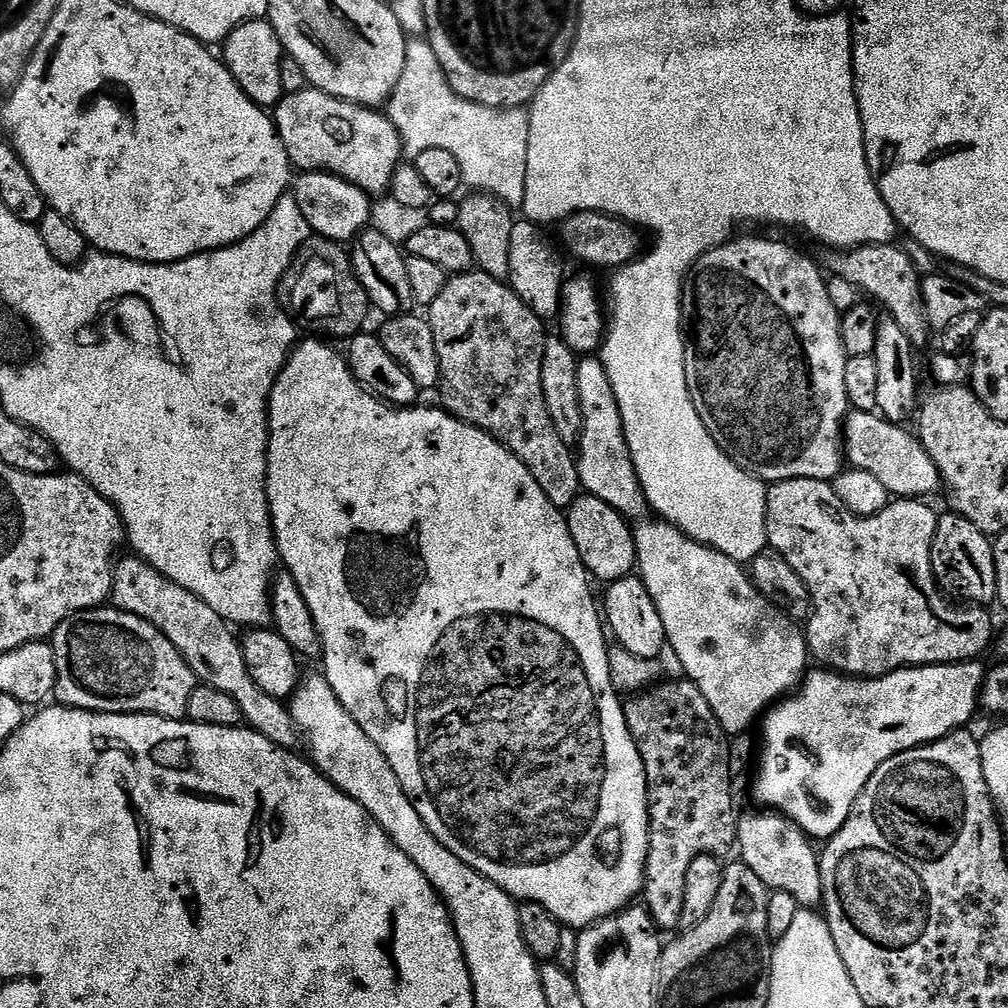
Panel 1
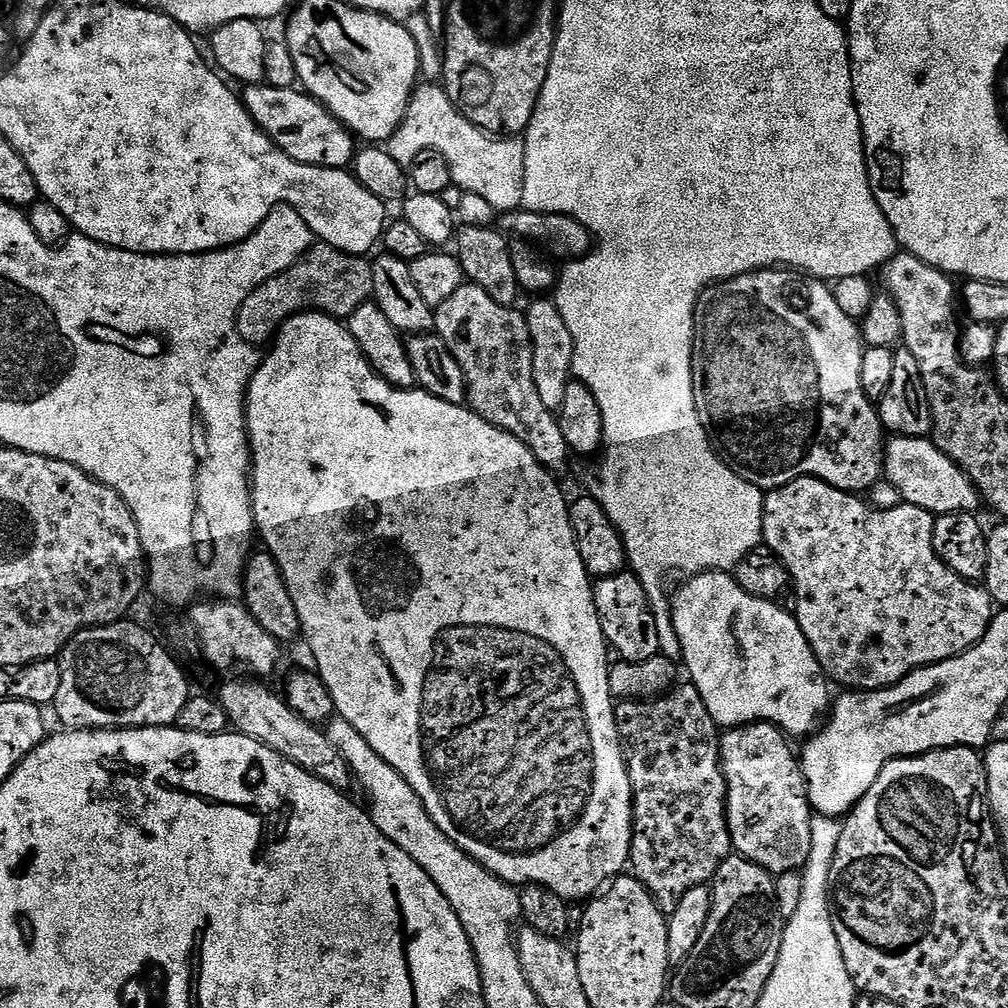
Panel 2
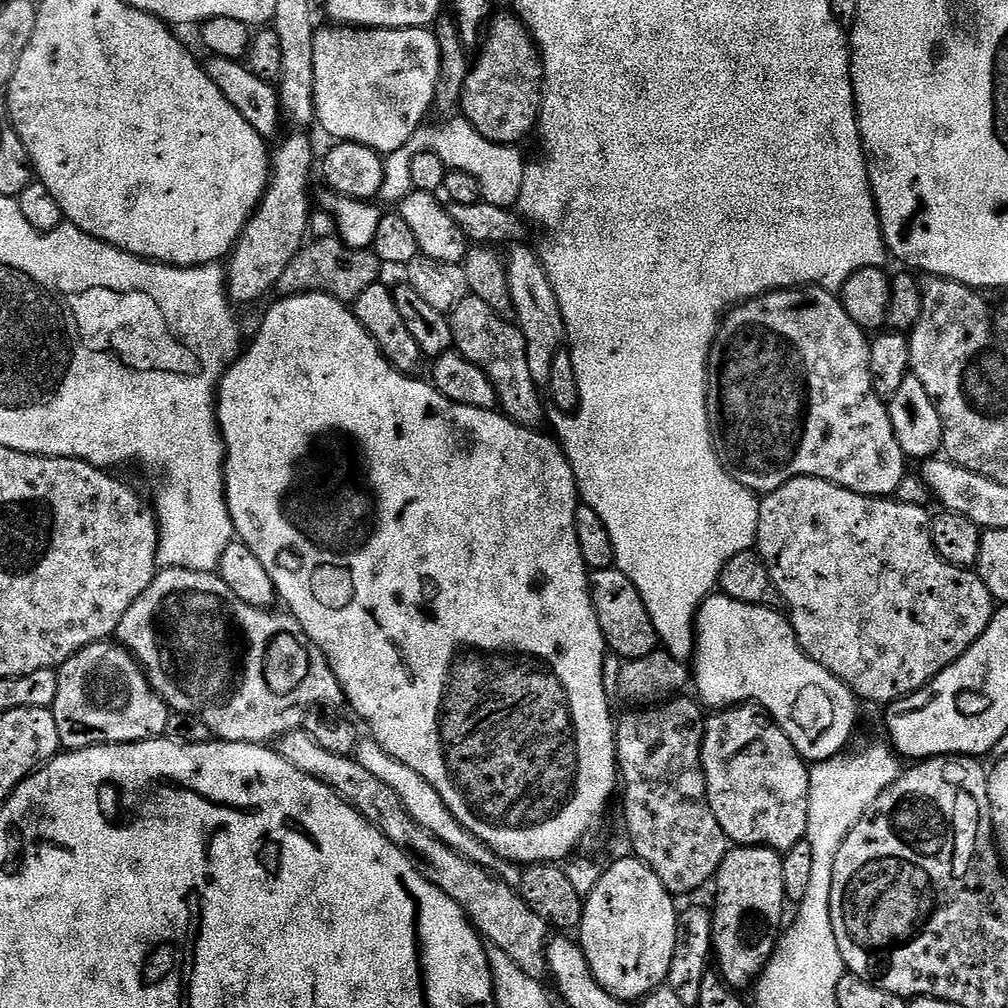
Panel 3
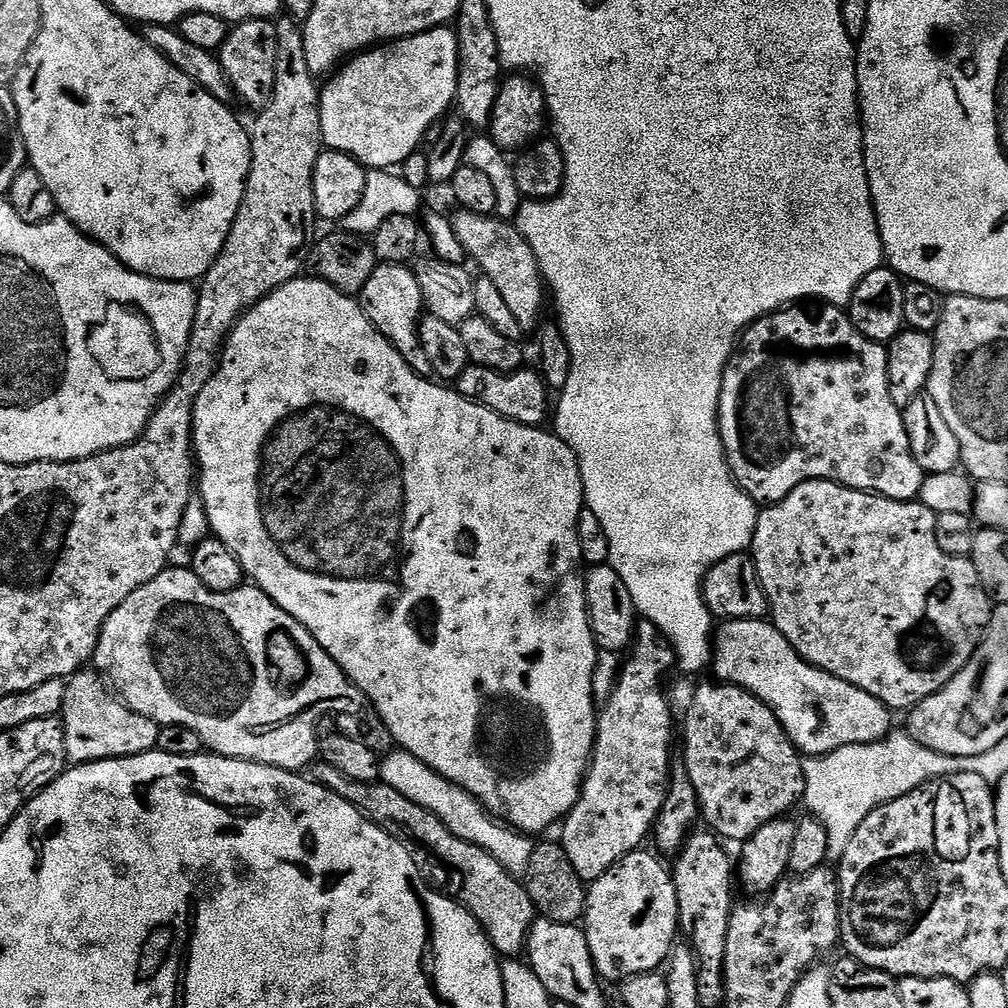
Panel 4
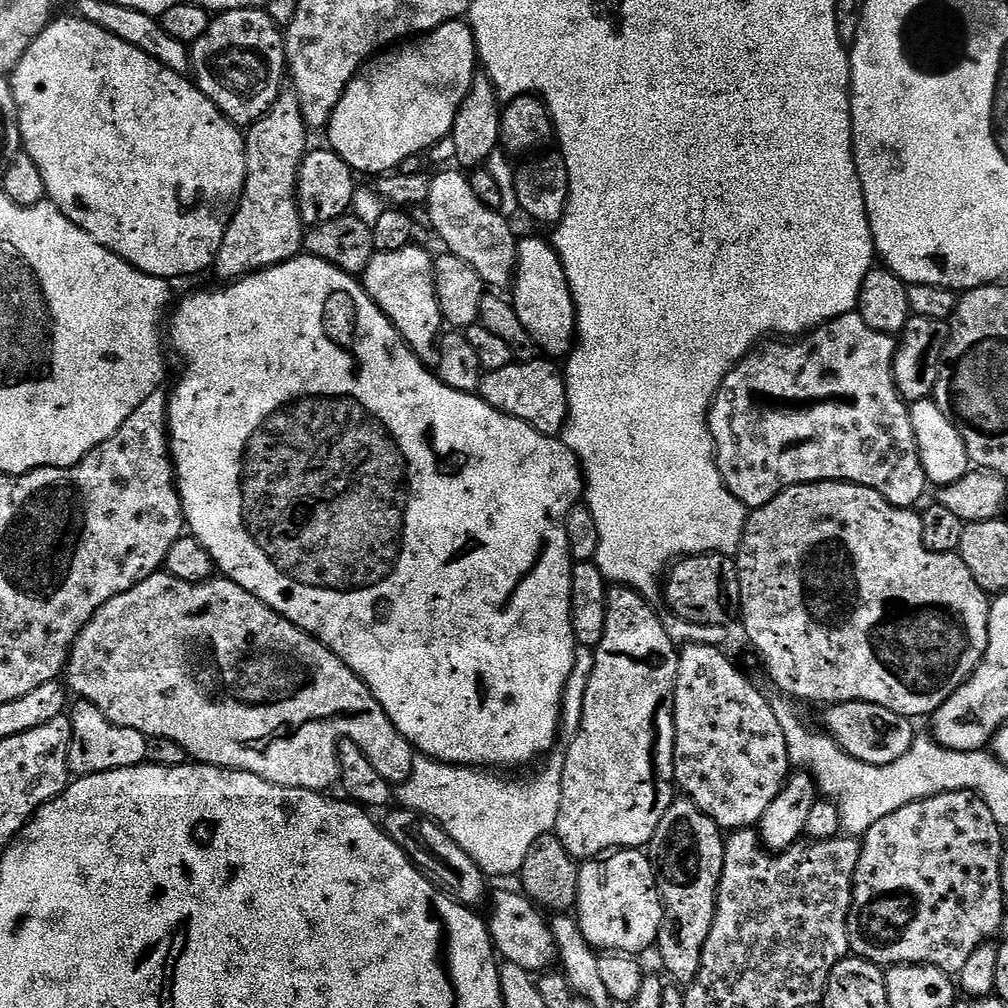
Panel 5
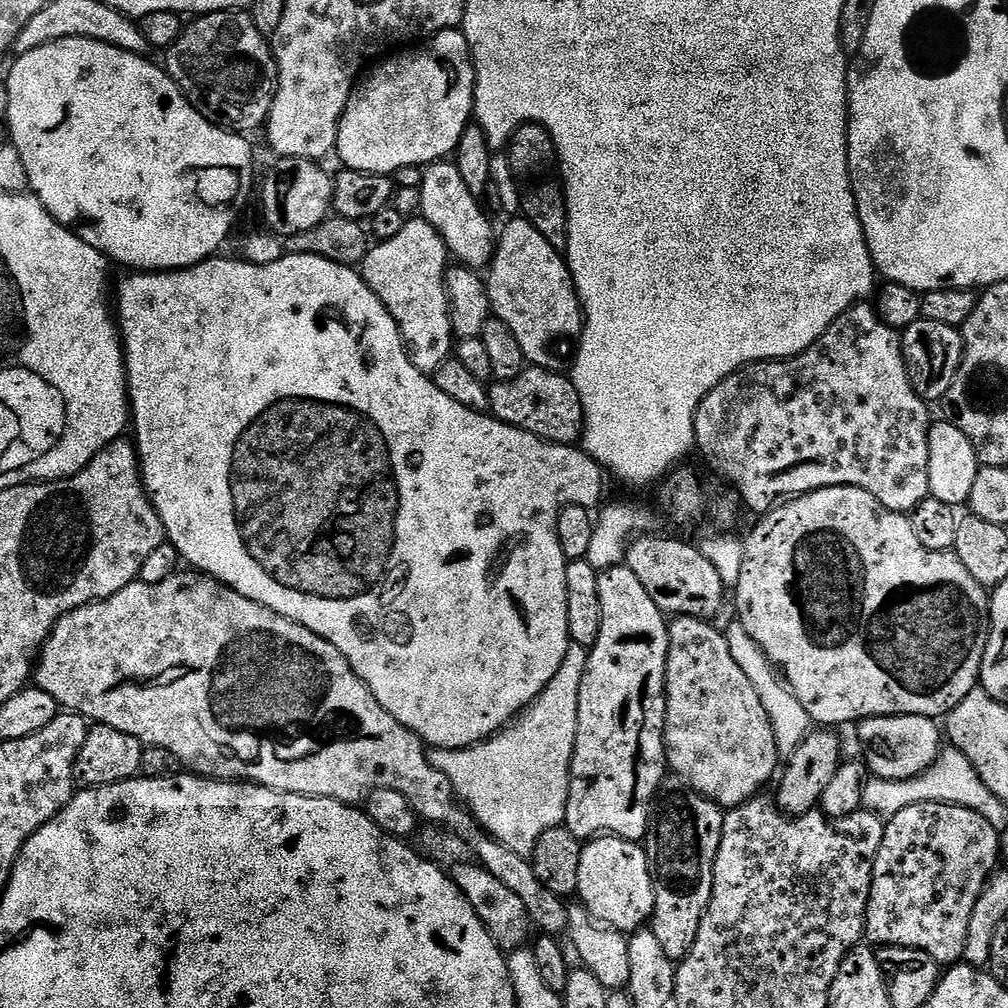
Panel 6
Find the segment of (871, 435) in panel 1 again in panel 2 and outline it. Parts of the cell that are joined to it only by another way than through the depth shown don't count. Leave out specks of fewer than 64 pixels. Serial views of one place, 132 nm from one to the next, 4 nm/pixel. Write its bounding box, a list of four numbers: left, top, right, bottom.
[882,435,982,516]

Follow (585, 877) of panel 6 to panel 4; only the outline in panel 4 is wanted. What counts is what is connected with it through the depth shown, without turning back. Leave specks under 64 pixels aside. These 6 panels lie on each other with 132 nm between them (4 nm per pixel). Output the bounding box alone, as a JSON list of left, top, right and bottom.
[582,851,680,982]

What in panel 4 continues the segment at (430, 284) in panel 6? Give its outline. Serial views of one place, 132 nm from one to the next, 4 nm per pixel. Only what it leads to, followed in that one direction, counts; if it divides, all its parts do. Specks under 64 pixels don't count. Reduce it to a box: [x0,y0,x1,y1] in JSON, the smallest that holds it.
[359,263,433,378]

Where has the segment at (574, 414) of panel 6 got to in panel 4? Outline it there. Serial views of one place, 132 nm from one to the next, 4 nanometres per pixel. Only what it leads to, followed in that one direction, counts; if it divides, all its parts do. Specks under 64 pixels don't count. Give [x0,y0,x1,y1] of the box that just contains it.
[454,363,550,425]

